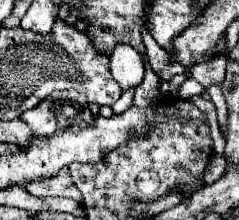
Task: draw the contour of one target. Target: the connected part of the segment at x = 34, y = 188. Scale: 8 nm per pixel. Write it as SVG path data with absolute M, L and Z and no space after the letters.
M68 168L60 170L60 174L56 174L56 178L44 178L44 182L28 184L26 190L30 194L34 194L34 196L68 196L68 198L72 198L76 202L82 200L82 194L74 186Z

